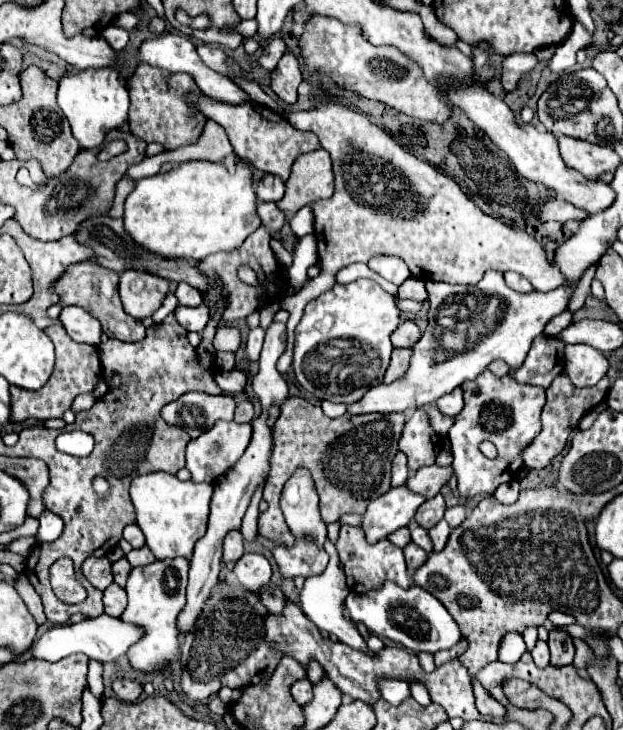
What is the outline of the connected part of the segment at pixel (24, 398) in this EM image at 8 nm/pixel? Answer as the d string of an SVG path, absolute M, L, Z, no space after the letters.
M52 324L44 328L48 338L56 346L56 364L52 370L52 376L40 390L24 390L20 386L10 386L10 396L12 396L12 422L24 422L26 418L38 418L38 420L48 420L48 418L62 418L62 414L70 408L72 400L78 394L84 392L94 392L98 380L102 378L102 364L98 356L96 346L88 344L78 344L74 342L60 324Z

